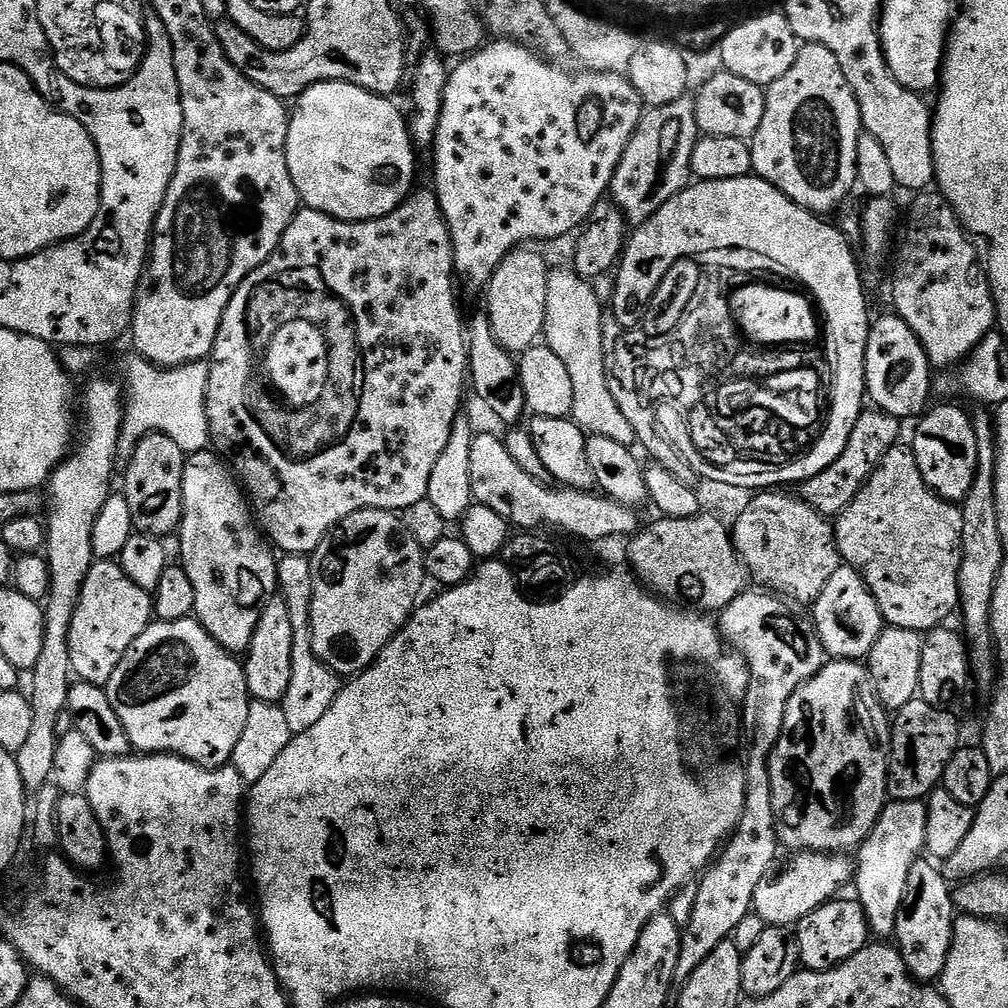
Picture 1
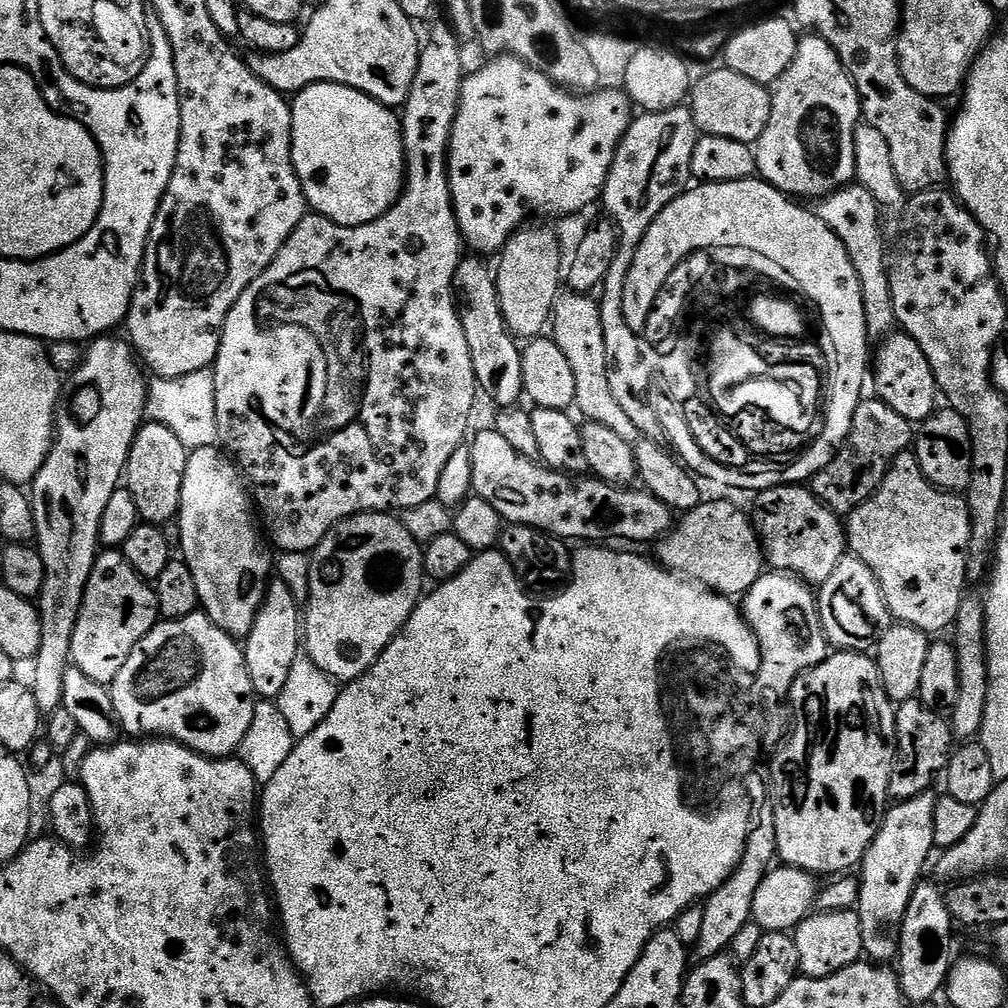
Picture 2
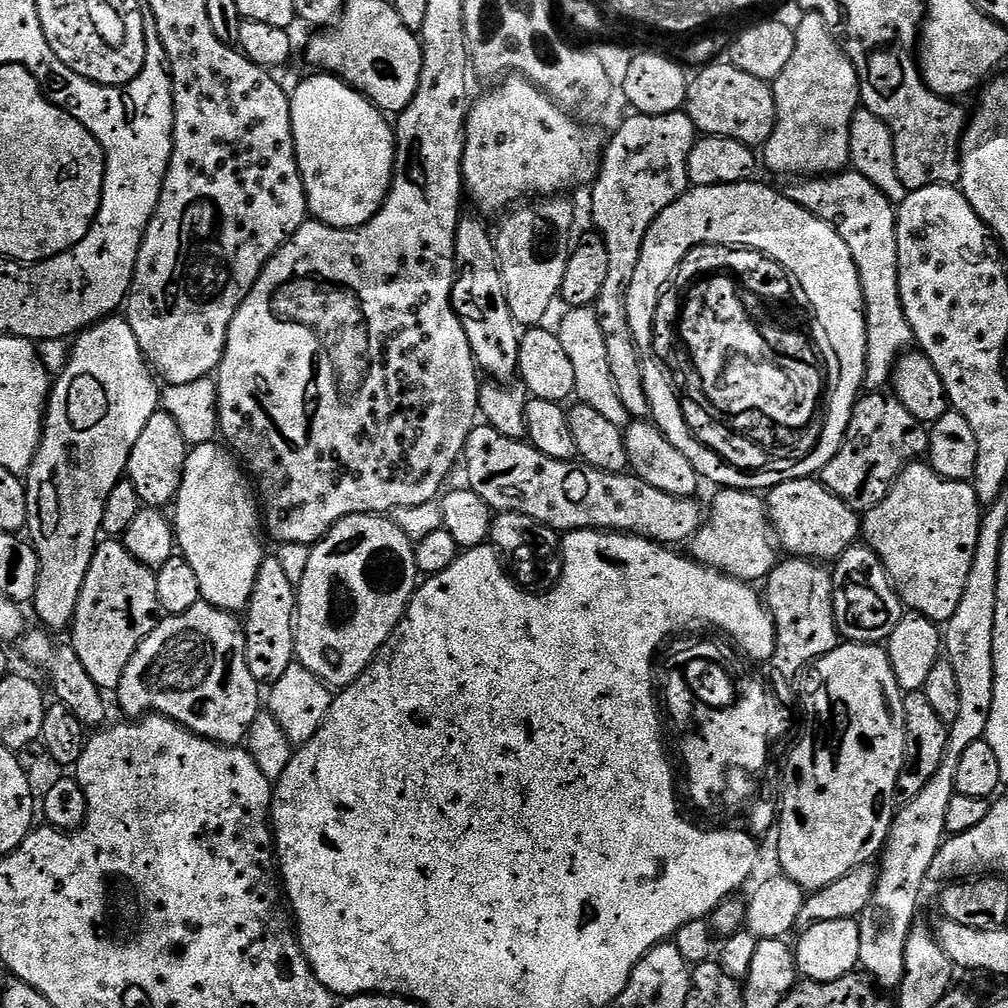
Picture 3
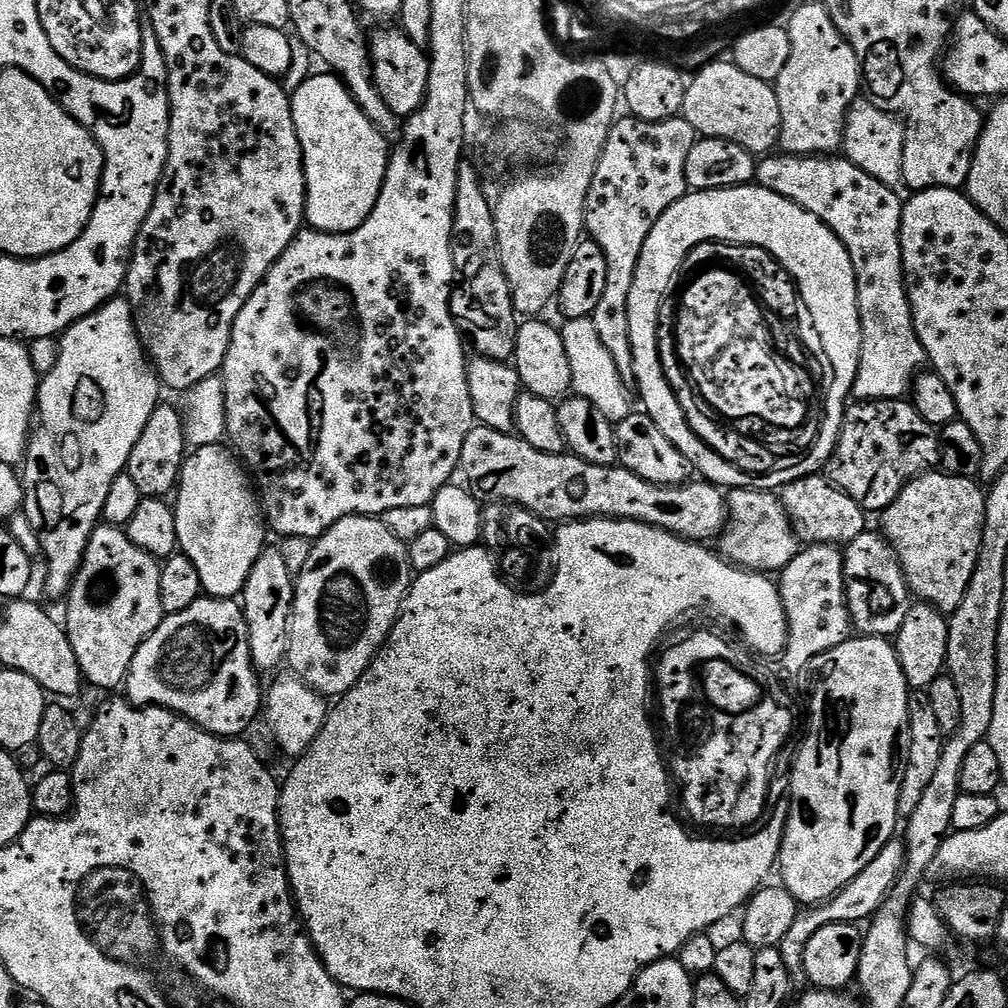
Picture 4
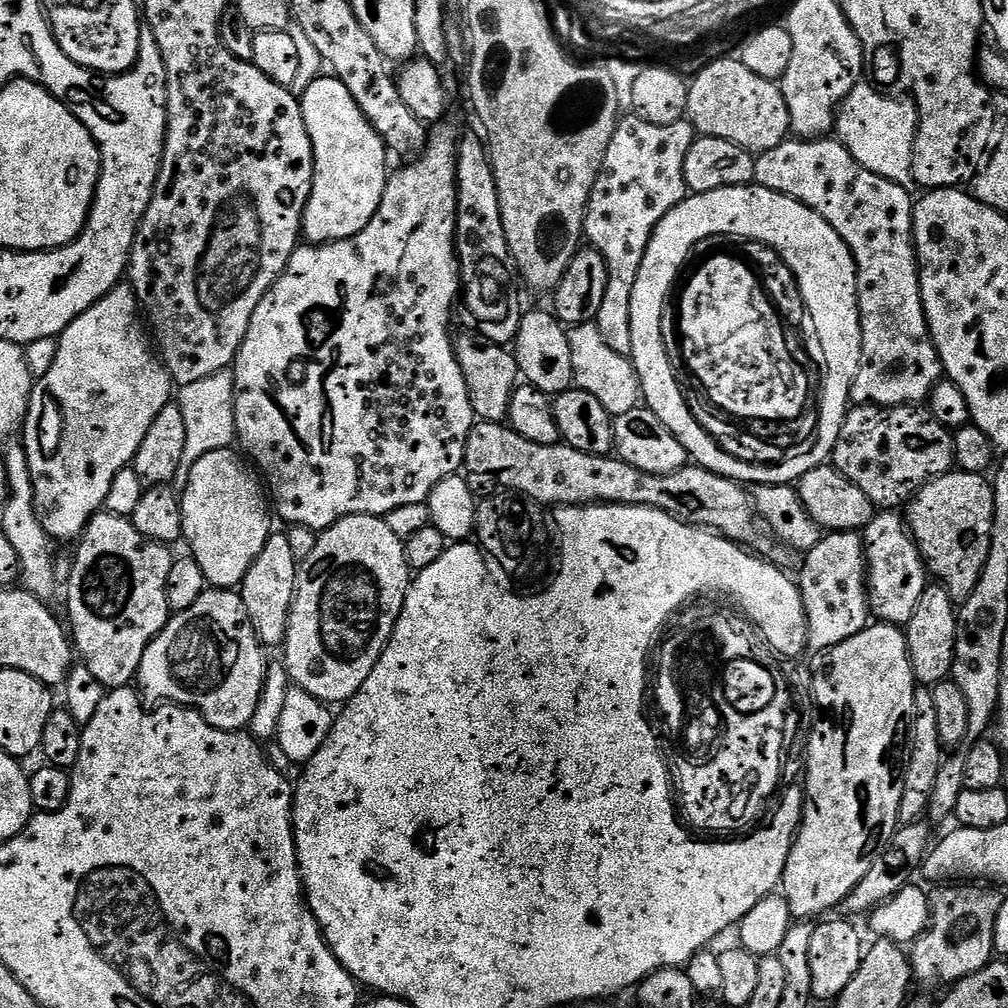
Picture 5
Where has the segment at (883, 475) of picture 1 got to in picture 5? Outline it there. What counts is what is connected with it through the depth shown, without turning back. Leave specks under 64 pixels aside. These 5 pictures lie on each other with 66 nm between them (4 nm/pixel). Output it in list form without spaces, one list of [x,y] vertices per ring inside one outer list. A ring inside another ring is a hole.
[[[953,470],[945,476],[929,480],[916,491],[906,505],[906,527],[923,557],[927,571],[944,585],[953,604],[959,606],[978,586],[986,554],[990,552],[990,530],[994,520],[994,494],[987,475],[979,472]]]

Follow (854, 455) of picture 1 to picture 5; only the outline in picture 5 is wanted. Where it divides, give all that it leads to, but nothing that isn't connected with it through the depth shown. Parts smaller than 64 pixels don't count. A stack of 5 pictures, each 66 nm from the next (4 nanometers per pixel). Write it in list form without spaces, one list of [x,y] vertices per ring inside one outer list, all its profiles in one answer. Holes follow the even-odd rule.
[[[879,404],[849,407],[830,457],[831,467],[840,472],[870,498],[880,510],[907,505],[929,480],[953,471],[953,433],[941,426],[924,406],[882,408]]]

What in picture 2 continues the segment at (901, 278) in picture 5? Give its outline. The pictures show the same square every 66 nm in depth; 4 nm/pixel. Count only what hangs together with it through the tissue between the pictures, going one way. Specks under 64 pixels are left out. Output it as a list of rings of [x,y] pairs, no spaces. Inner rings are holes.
[[[851,183],[832,192],[830,195],[815,201],[814,211],[818,219],[827,226],[846,246],[850,254],[850,262],[858,274],[858,282],[862,290],[862,306],[866,314],[866,326],[869,337],[884,338],[897,327],[896,315],[892,309],[890,298],[890,282],[888,281],[889,253],[884,252],[884,232],[880,229],[882,209],[876,199],[858,183]]]

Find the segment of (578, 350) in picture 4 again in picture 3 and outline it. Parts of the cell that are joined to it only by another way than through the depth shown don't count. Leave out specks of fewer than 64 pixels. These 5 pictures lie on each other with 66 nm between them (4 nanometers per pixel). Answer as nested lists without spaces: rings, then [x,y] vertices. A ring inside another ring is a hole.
[[[595,307],[568,308],[560,320],[558,335],[562,342],[562,350],[570,357],[574,366],[574,393],[579,403],[590,406],[590,410],[598,410],[602,418],[614,422],[614,426],[625,429],[630,423],[626,406],[622,406],[622,398],[618,398],[618,386],[614,386],[614,374],[610,374],[610,358],[606,358],[606,338],[602,338],[602,326],[598,326]]]

